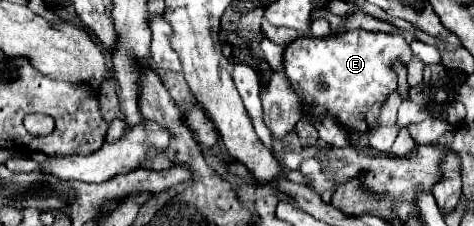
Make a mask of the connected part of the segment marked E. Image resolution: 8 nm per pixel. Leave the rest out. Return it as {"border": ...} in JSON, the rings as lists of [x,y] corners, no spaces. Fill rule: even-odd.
{"border":[[[357,29],[323,39],[297,37],[285,45],[283,67],[289,81],[301,85],[305,95],[305,111],[315,117],[337,117],[343,127],[369,131],[377,125],[379,109],[387,95],[397,89],[397,73],[393,71],[393,63],[401,61],[401,65],[409,65],[411,59],[413,53],[401,33],[371,33]]]}

